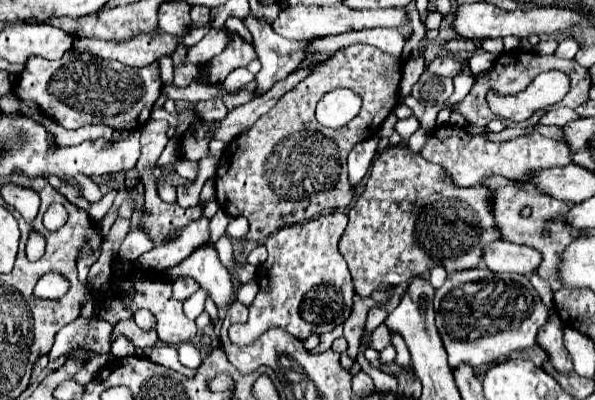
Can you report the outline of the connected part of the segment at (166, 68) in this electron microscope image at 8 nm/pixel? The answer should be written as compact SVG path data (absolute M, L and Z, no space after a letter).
M160 57L158 65L160 65L160 77L162 77L164 87L166 87L172 81L172 59L170 57Z

